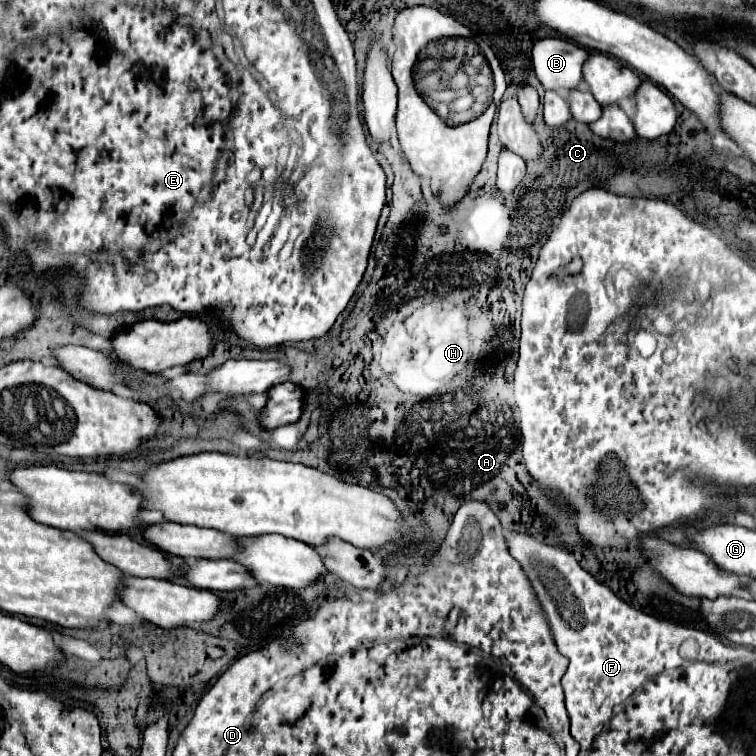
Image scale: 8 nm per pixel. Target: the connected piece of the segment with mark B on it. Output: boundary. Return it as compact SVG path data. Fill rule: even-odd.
M543 38L535 44L533 58L533 70L539 82L545 86L545 90L575 90L583 84L583 64L589 58L589 52L585 48L563 38Z

